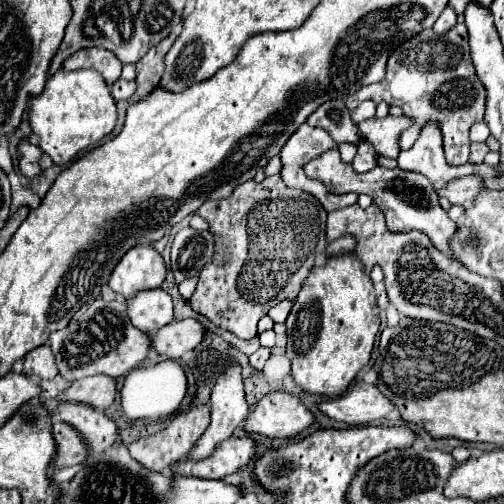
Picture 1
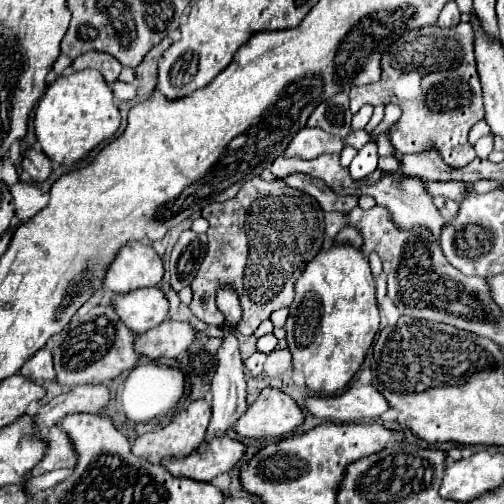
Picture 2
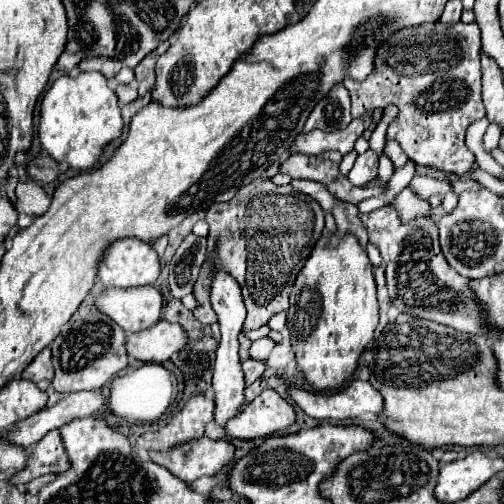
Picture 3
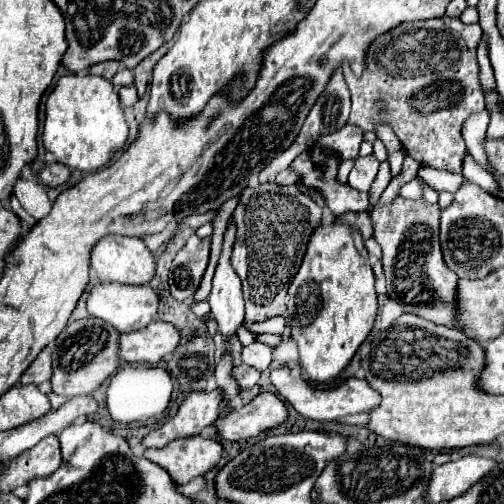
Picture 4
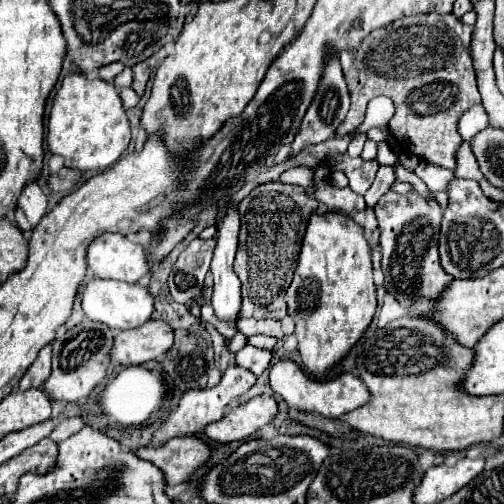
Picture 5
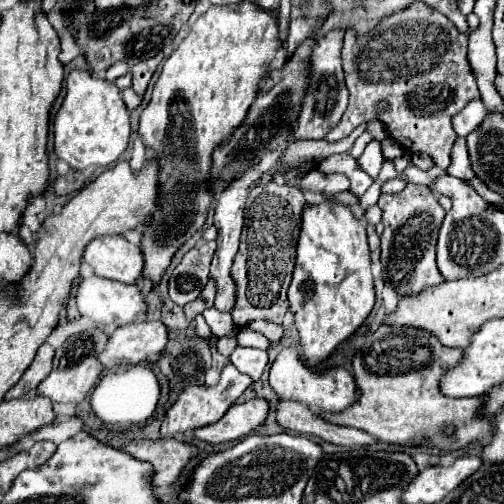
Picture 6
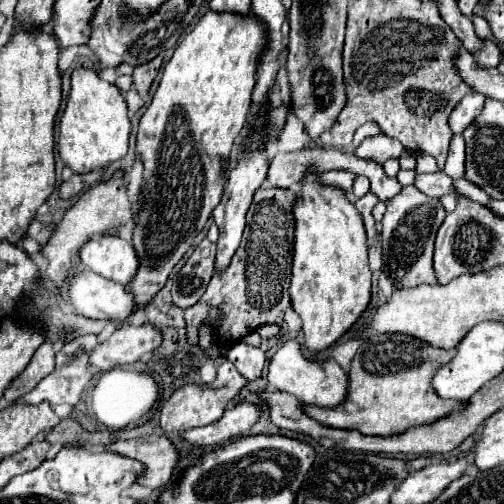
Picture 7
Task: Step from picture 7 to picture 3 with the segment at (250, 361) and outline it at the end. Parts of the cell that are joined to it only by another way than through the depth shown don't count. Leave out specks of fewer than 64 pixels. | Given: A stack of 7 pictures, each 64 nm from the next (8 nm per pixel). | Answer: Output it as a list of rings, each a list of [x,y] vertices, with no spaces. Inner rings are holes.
[[[270,336],[260,338],[260,340],[252,342],[252,348],[250,348],[250,358],[256,358],[256,360],[264,360],[264,362],[266,362],[266,358],[268,358],[270,350],[274,348],[274,344],[276,344],[276,342],[274,342]]]

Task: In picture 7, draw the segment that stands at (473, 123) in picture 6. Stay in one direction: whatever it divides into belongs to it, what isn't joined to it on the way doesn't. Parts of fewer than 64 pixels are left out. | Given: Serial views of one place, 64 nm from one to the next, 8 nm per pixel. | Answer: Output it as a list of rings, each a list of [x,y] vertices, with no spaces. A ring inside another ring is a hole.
[[[470,94],[466,96],[450,114],[450,128],[454,134],[462,134],[472,120],[476,120],[476,114],[480,114],[480,108],[484,106],[484,96],[480,94]]]

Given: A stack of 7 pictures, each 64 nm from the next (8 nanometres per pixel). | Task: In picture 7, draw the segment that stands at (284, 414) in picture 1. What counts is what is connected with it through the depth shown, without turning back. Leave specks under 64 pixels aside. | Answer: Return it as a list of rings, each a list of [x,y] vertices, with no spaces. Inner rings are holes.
[[[248,402],[236,404],[236,406],[228,408],[218,422],[182,432],[182,438],[188,440],[190,444],[198,444],[198,446],[224,444],[224,442],[248,432],[258,422],[260,412],[262,410],[256,404],[248,404]]]

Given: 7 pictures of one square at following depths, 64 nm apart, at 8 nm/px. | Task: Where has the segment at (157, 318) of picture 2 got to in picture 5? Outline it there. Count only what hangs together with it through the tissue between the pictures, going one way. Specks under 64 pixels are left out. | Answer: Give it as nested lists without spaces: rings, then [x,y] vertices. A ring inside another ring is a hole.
[[[96,278],[86,284],[82,294],[82,310],[90,320],[102,322],[114,330],[132,330],[148,322],[154,312],[154,296],[146,286],[126,284],[120,280],[102,280]]]

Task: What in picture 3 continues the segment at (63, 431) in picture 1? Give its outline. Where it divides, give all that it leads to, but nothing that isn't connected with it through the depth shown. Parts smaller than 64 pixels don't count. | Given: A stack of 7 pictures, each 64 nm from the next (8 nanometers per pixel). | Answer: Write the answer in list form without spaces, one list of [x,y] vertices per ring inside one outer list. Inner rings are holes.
[[[48,432],[40,442],[32,446],[30,452],[32,452],[32,460],[22,472],[18,472],[12,478],[10,484],[26,484],[42,474],[68,470],[68,454],[64,452],[64,442],[60,432]]]

